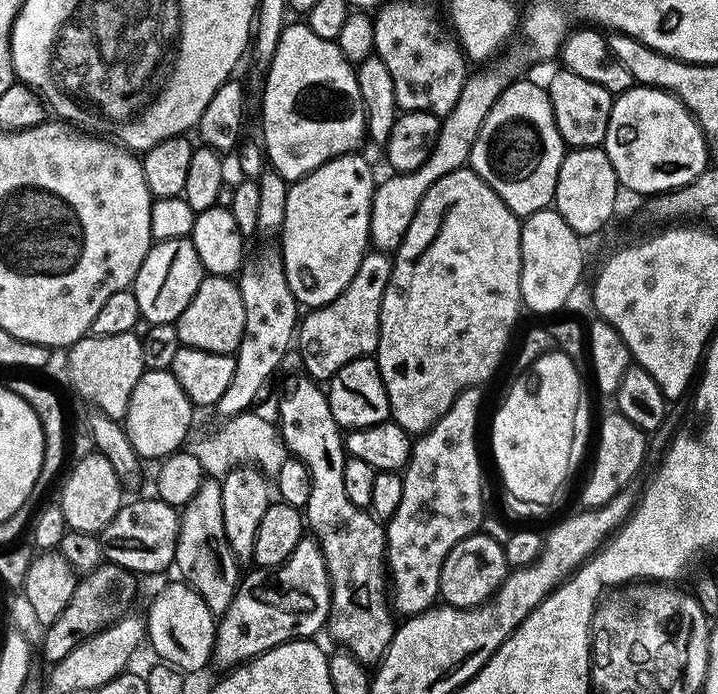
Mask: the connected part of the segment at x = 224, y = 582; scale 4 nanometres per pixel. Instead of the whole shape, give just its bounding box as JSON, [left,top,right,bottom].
[175,479,242,618]

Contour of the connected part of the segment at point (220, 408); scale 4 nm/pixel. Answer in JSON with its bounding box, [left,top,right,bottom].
[215,248,302,421]

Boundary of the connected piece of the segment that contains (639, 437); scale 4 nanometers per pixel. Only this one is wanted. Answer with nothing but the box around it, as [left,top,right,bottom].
[580,414,650,510]

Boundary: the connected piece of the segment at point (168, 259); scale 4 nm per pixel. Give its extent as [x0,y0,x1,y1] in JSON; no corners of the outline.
[134,239,205,325]

